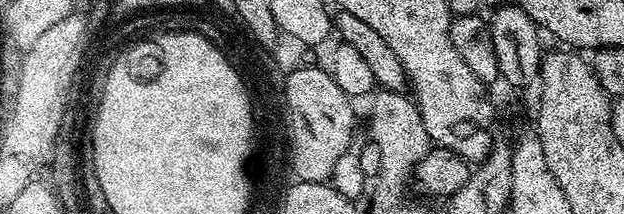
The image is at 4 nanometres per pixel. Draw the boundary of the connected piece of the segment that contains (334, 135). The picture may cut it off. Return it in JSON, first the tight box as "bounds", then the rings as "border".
{"bounds":[284,66,356,184],"border":[[[320,66],[294,67],[292,73],[284,76],[284,107],[286,109],[286,128],[292,131],[290,137],[290,154],[295,159],[296,170],[307,182],[323,184],[331,181],[334,162],[346,151],[353,147],[352,127],[356,124],[356,116],[352,113],[353,101],[341,90],[338,82],[334,82],[331,71],[324,72]]]}

